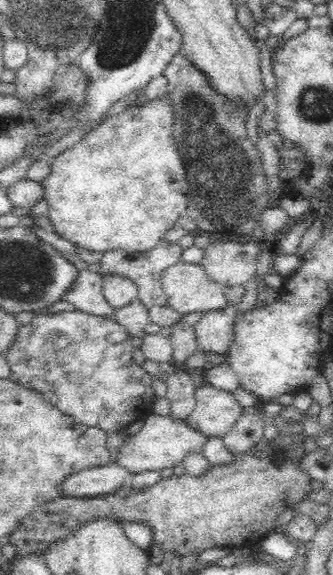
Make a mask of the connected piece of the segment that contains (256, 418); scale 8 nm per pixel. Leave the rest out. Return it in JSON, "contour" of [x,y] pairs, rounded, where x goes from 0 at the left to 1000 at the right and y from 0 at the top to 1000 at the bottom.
{"contour":[[[760,708],[733,710],[691,751],[664,762],[679,783],[709,793],[784,772],[793,767],[790,729],[793,715],[775,717]]]}

